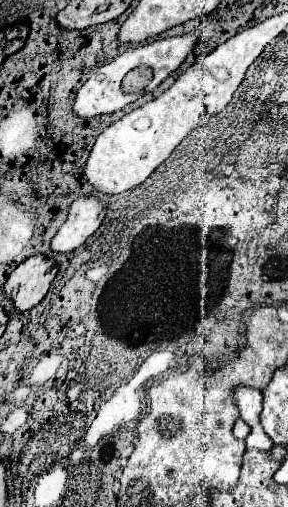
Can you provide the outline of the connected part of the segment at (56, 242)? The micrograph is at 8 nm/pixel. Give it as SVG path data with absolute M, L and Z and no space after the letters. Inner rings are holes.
M78 196L68 210L68 218L52 240L54 254L66 254L82 246L102 224L106 216L104 200L96 196Z

